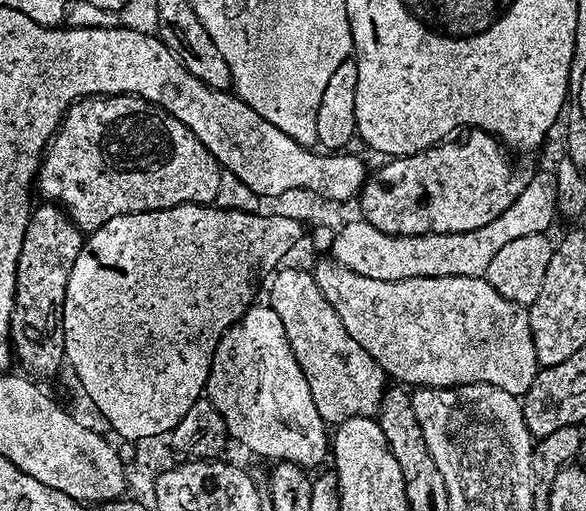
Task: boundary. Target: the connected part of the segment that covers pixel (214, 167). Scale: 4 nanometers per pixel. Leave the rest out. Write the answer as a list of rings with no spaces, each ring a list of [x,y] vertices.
[[[89,96],[87,100],[77,100],[71,104],[68,111],[64,114],[64,119],[60,122],[52,136],[52,142],[44,149],[44,158],[40,161],[40,170],[38,173],[38,192],[44,195],[43,199],[48,202],[55,202],[61,205],[69,218],[76,223],[81,233],[87,234],[98,230],[110,218],[118,218],[126,214],[135,212],[153,212],[163,208],[173,208],[183,204],[206,204],[211,205],[218,194],[218,182],[220,181],[221,167],[216,163],[210,150],[198,142],[198,138],[178,118],[174,118],[169,112],[161,112],[155,106],[149,106],[143,102],[138,102],[135,96]]]

